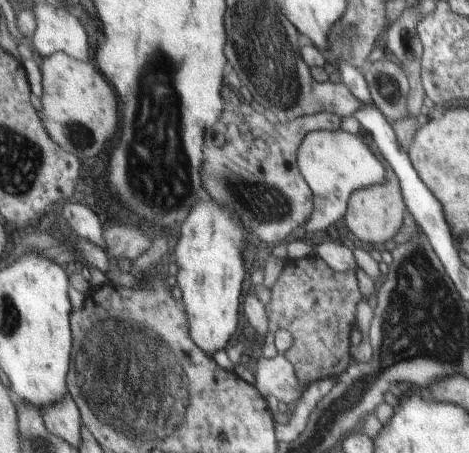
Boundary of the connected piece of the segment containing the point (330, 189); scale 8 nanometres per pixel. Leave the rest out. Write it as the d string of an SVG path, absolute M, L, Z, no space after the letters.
M341 130L311 131L297 150L297 169L312 191L314 206L313 216L303 227L302 234L309 235L332 224L337 225L348 211L349 197L355 191L386 182L388 171L380 159L356 134Z

